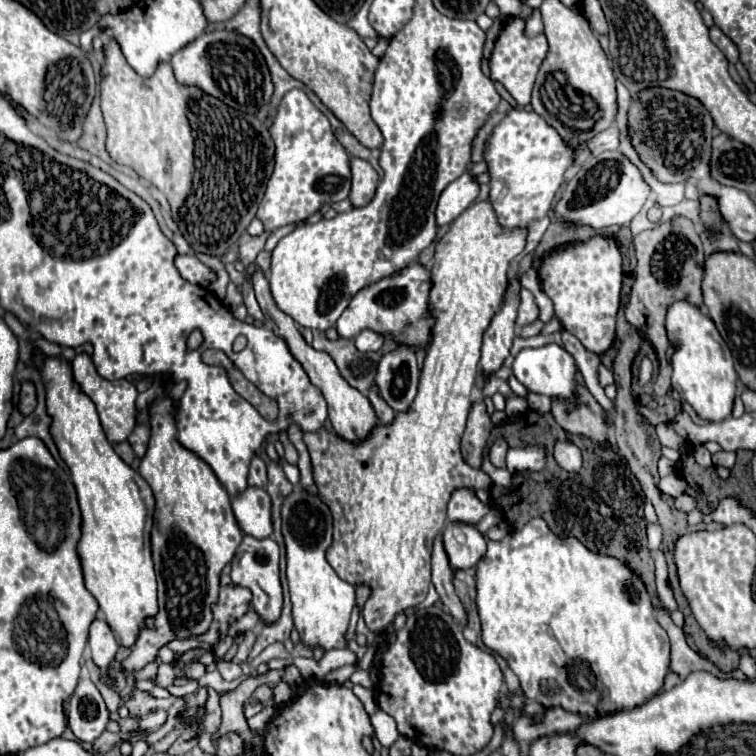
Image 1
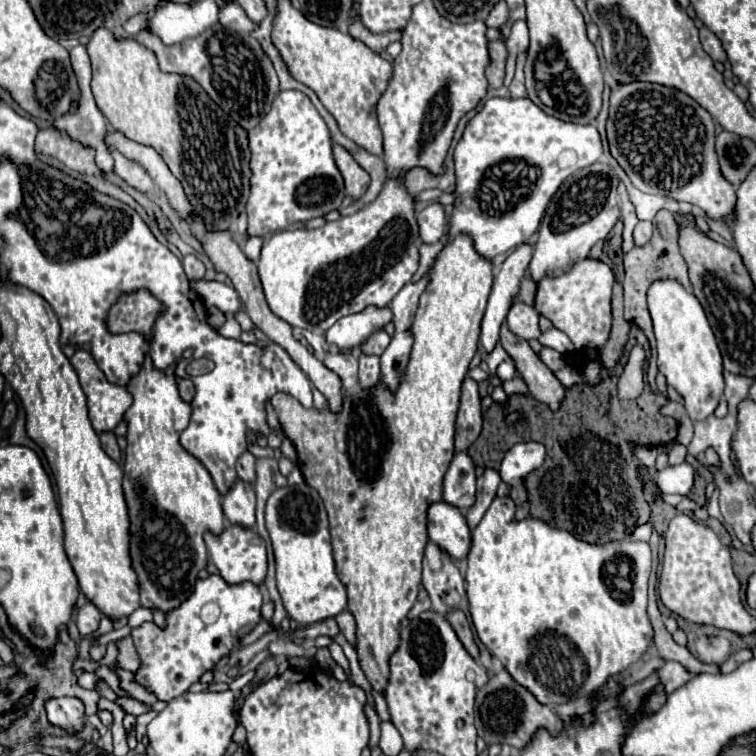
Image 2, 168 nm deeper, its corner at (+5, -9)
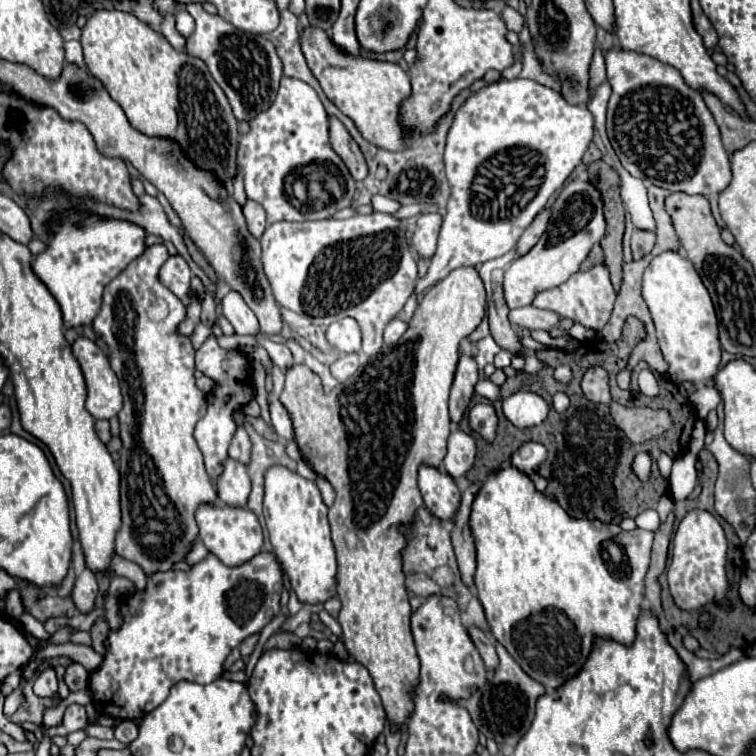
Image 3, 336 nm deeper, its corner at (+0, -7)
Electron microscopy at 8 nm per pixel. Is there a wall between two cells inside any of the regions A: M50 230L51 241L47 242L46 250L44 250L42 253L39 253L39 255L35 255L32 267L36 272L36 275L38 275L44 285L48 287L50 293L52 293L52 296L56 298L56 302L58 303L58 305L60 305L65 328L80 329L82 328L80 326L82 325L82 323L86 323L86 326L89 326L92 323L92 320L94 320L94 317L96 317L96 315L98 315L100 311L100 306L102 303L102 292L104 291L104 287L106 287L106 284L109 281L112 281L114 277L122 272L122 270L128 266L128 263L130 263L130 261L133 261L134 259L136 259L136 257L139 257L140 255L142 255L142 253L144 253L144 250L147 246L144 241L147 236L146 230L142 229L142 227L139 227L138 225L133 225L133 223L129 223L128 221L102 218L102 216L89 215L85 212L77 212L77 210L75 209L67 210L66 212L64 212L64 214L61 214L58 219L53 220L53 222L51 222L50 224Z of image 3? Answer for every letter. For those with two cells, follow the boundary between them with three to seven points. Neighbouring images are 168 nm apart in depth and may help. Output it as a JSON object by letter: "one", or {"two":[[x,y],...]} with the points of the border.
{"A":"one"}

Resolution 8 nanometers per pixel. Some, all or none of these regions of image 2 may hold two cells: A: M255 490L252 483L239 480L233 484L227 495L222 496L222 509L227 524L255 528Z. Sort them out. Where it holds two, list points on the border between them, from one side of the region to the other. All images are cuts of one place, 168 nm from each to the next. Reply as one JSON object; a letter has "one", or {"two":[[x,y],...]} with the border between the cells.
{"A":"one"}

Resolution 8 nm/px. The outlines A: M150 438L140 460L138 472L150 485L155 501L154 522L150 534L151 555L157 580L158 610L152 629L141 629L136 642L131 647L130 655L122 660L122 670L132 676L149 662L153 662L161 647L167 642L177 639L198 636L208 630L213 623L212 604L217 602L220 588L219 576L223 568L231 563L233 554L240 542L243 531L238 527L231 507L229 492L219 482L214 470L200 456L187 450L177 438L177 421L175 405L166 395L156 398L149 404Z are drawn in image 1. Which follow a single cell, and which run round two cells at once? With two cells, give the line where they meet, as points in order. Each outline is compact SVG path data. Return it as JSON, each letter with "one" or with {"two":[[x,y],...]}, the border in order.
{"A":"one"}

